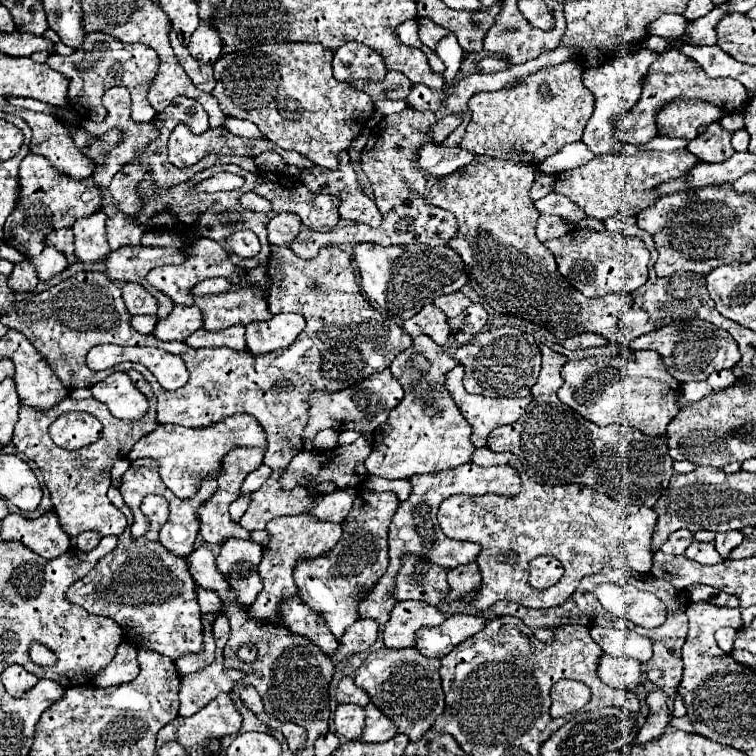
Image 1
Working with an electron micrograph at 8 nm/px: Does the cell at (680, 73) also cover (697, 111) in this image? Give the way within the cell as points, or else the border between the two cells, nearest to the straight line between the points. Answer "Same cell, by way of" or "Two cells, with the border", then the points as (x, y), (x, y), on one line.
Two cells, with the border (658, 135), (657, 114), (668, 103), (674, 101), (709, 102), (709, 104), (714, 104), (717, 108), (720, 108), (724, 114)

